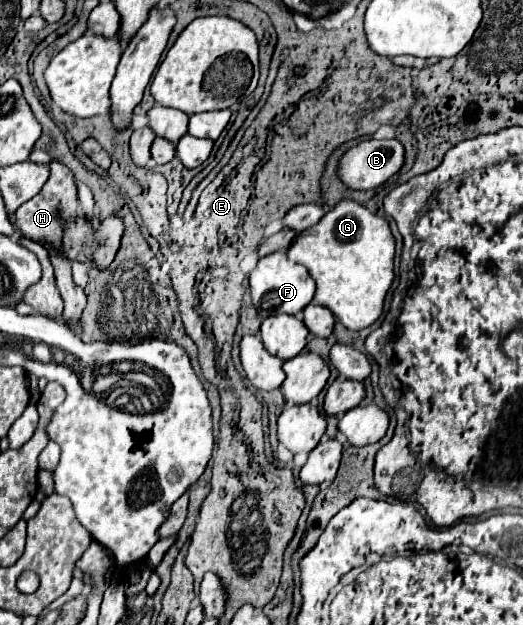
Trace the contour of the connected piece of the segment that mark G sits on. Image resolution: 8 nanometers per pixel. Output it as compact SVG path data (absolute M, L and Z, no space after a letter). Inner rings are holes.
M341 200L317 226L303 230L293 240L287 256L311 272L317 282L315 302L329 308L349 330L367 328L383 314L385 296L395 278L395 238L387 220L369 212L363 204Z

